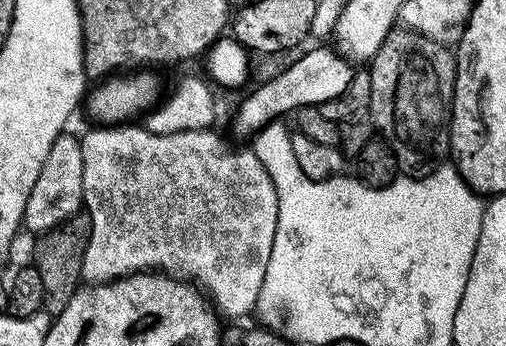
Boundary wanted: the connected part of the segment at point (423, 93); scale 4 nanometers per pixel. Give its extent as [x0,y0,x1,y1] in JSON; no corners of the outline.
[366,27,456,177]

